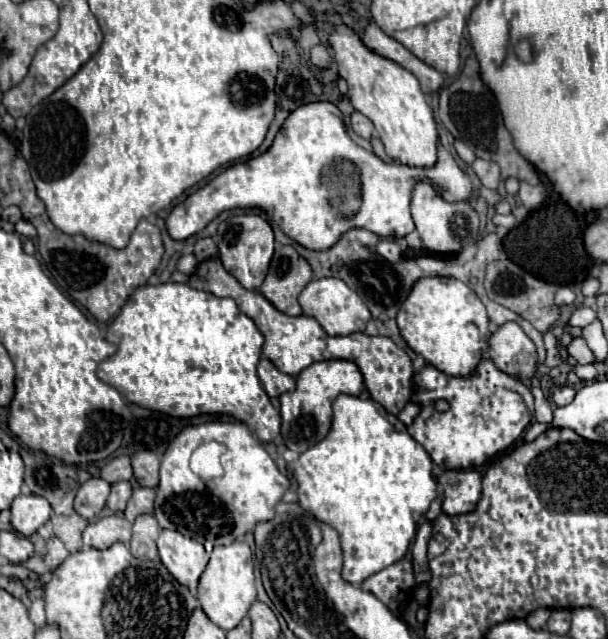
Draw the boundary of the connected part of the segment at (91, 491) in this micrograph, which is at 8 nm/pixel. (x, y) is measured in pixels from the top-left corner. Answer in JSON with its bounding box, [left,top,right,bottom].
[75,478,111,520]

